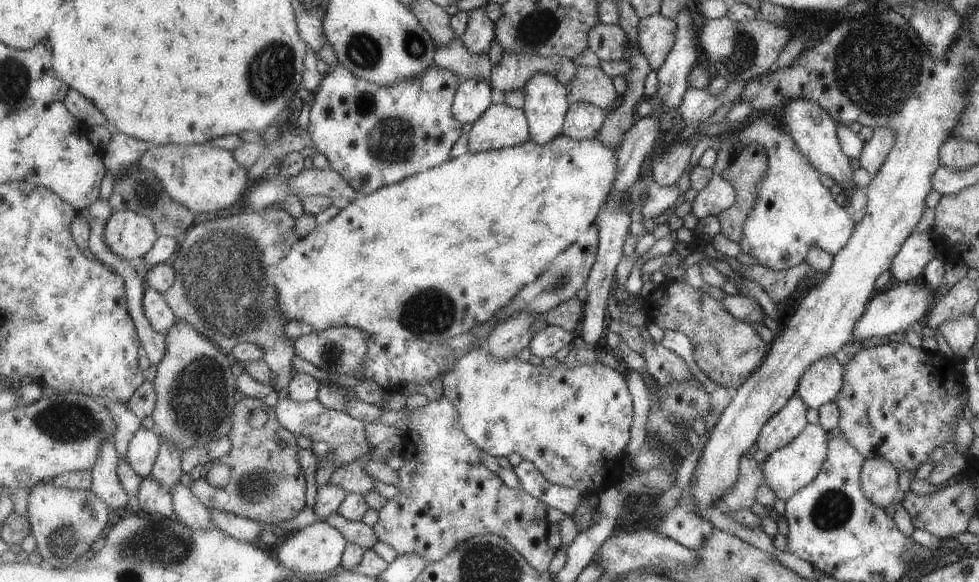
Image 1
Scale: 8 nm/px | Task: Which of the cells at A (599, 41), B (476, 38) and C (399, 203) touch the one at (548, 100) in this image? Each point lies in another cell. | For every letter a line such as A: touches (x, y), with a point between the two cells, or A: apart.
A: apart
B: apart
C: touches (547, 142)

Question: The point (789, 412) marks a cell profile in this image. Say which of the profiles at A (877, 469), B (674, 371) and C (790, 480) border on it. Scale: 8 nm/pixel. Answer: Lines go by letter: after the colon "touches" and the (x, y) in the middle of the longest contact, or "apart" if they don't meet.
A: apart
B: apart
C: touches (787, 442)

